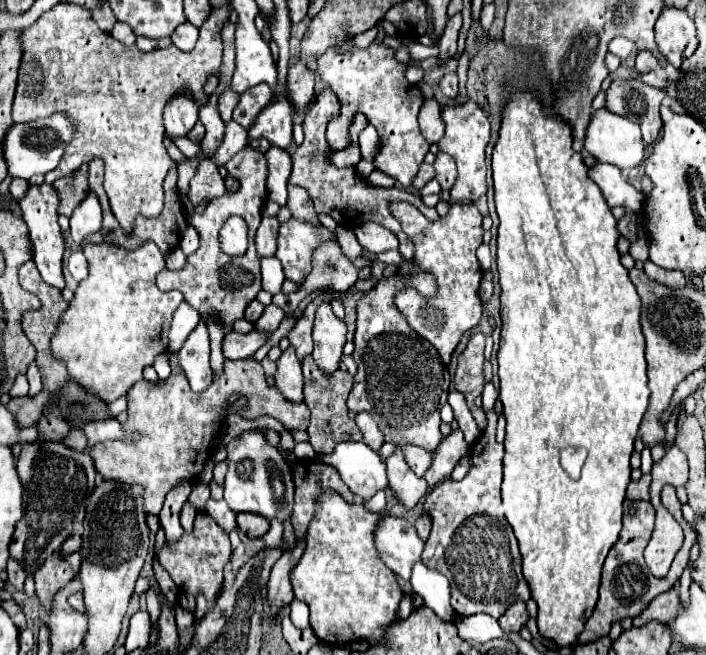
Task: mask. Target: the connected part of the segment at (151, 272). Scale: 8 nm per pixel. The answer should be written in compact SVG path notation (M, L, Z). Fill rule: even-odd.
M86 242L82 252L88 260L90 274L84 282L78 284L74 292L74 298L54 334L56 338L52 338L52 352L56 354L56 358L66 362L70 380L90 388L102 400L114 402L116 398L128 394L134 382L142 380L142 370L146 366L152 366L156 356L168 352L168 332L172 316L184 298L178 290L160 292L156 288L156 274L166 268L166 260L152 242L144 244L136 252L120 250L120 246L108 242L104 244Z

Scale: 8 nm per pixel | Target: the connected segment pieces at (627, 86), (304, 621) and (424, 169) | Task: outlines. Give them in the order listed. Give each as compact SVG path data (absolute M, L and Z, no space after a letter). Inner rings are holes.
M614 80L606 92L606 108L614 114L638 122L642 128L644 144L652 144L660 130L660 102L666 92L654 86L646 86L636 80Z
M294 599L290 605L290 618L292 623L299 629L309 627L309 608L303 602Z
M422 164L420 170L418 170L418 174L416 174L416 190L420 190L420 188L422 188L426 182L430 182L434 176L436 176L434 166L432 166L432 164Z

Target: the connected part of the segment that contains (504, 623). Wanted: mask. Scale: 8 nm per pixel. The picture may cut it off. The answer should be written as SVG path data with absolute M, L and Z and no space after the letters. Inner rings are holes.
M516 602L504 612L504 616L498 622L506 632L510 632L510 630L520 630L528 622L528 618L530 616L528 616L526 604L524 602Z

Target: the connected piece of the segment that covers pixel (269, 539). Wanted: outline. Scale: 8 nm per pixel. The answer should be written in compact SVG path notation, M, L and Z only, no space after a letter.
M270 520L270 530L268 530L268 534L264 536L264 542L266 542L266 546L270 544L278 544L280 542L280 538L282 538L282 532L284 532L284 526L282 526L282 522L280 520Z

